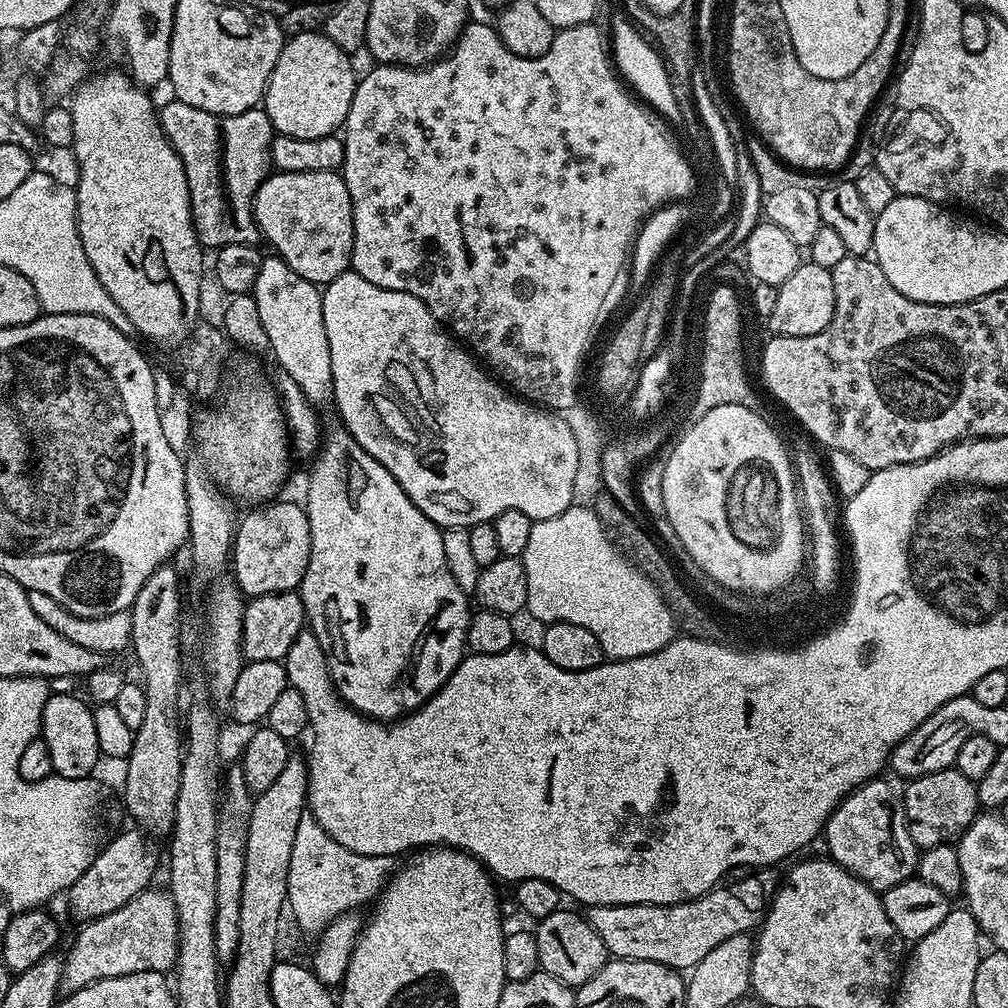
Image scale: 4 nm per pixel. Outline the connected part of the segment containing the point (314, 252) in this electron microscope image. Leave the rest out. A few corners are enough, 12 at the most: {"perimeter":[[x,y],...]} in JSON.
{"perimeter":[[273,171],[252,217],[273,253],[317,286],[349,271],[340,172]]}

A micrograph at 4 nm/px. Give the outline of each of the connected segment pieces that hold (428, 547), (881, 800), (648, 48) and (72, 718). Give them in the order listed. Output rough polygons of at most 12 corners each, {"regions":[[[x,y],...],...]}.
{"regions":[[[347,428],[298,589],[344,703],[421,708],[464,659],[444,532]],[[884,778],[828,819],[831,859],[881,894],[916,876],[904,806]],[[627,12],[610,16],[612,60],[665,123],[682,124],[664,59]],[[49,695],[40,736],[53,773],[87,780],[102,760],[94,714]]]}

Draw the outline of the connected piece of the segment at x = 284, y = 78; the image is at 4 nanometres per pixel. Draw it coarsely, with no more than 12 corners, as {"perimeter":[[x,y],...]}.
{"perimeter":[[323,31],[288,36],[262,101],[290,138],[339,133],[358,83]]}

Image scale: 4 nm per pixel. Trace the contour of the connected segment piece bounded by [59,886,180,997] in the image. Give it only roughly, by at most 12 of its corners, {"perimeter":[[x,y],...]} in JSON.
{"perimeter":[[167,891],[89,920],[63,955],[61,997],[176,967]]}

